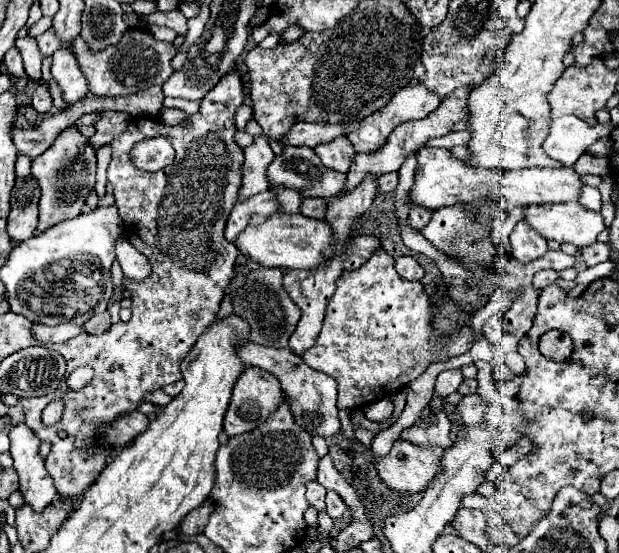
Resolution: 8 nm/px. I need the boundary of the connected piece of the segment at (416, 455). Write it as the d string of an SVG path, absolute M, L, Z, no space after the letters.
M394 442L388 456L374 460L384 484L396 492L424 494L440 474L442 448L420 448L410 442Z

